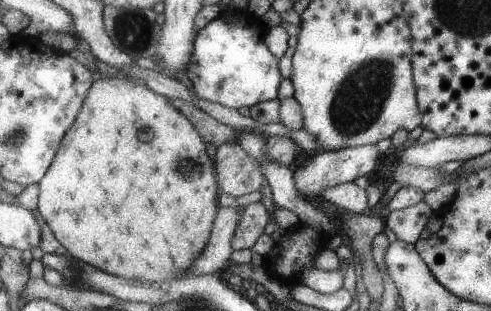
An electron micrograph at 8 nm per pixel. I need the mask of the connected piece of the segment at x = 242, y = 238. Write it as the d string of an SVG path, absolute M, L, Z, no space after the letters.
M257 201L242 208L240 222L234 234L234 250L251 249L258 242L258 238L264 234L270 220L270 212L264 206L264 202Z

